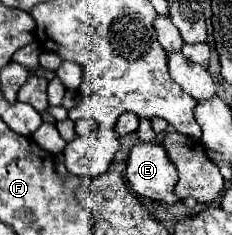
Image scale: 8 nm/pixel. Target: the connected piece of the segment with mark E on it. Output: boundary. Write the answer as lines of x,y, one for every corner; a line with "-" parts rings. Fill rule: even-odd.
161,144
133,146
127,158
125,180
139,196
157,200
161,204
175,204
179,200
173,194
177,170

